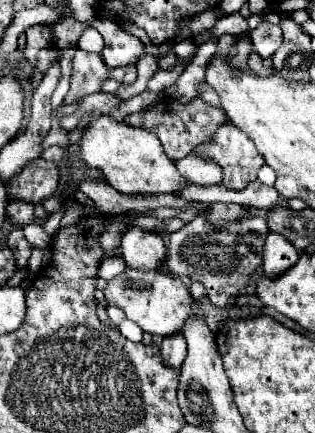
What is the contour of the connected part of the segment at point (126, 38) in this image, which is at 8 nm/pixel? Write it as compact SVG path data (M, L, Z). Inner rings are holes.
M92 18L84 26L94 26L102 34L106 42L106 48L102 50L104 52L102 60L106 68L110 70L118 66L126 66L126 64L136 64L138 58L144 54L142 42L136 36L130 36L128 32L124 32L110 18Z

